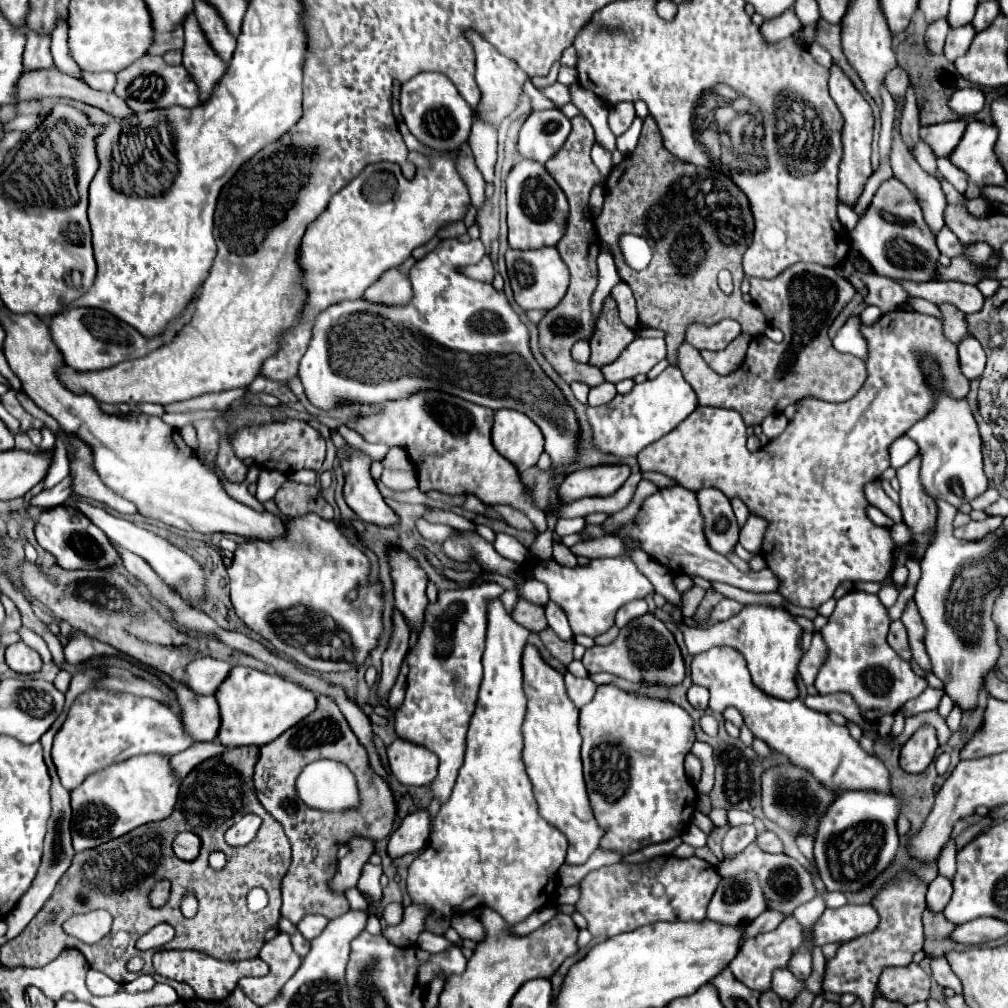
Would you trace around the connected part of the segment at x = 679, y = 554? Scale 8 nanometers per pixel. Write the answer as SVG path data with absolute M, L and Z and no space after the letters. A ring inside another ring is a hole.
M673 484L667 486L659 492L655 492L653 496L645 498L637 516L615 528L613 532L605 532L605 528L599 524L585 524L585 528L579 532L579 536L583 538L583 542L587 540L595 540L599 536L617 536L617 538L631 538L635 542L639 542L641 550L647 552L653 560L657 560L659 564L663 564L667 570L675 572L675 574L687 574L687 576L701 576L709 582L725 582L743 590L751 590L751 592L775 592L779 582L773 576L773 572L769 568L759 570L759 572L739 572L723 554L715 552L705 538L703 532L703 514L699 508L699 500L697 500L697 492L683 488L681 484Z

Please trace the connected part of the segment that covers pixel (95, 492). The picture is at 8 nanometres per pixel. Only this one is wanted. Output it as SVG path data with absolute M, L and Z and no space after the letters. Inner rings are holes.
M67 434L69 444L73 448L73 460L69 464L69 474L73 478L73 488L75 494L85 496L85 498L93 498L97 502L107 504L109 508L121 512L121 514L137 514L135 504L119 498L117 494L113 494L99 478L99 474L95 472L93 466L93 452L91 446L87 446L87 442L79 440L73 434Z

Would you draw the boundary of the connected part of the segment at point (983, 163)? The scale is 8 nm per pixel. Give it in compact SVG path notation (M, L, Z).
M969 122L959 142L959 148L951 152L949 160L967 174L969 196L975 198L987 186L1005 186L1007 176L1003 166L999 164L993 146L997 140L997 130L991 124Z

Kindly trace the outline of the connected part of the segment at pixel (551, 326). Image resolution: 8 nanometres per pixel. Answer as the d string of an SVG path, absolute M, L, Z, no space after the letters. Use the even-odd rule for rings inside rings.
M575 116L571 120L571 124L573 124L573 130L571 130L567 142L545 164L547 172L555 178L555 182L561 186L561 190L565 192L565 196L569 200L567 230L565 230L565 236L559 240L557 250L559 250L563 262L567 264L567 268L571 272L571 284L569 284L569 290L567 290L565 298L555 308L551 308L543 316L543 320L537 324L537 330L539 330L539 350L545 356L545 360L553 366L553 370L567 384L585 382L587 386L593 388L593 386L599 386L599 384L605 382L601 370L575 362L571 358L571 346L575 344L575 340L587 338L593 332L589 300L591 300L591 294L597 286L597 262L595 260L597 260L597 244L601 246L601 242L599 242L595 226L593 226L593 216L591 216L591 210L589 210L589 196L591 196L591 190L595 186L605 182L605 178L589 156L591 148L595 144L595 130L593 130L591 122L585 116Z

